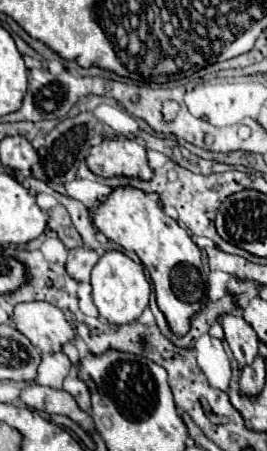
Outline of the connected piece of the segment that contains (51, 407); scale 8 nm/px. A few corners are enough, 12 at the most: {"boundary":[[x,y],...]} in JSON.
{"boundary":[[29,384],[19,396],[37,412],[65,414],[85,432],[93,420],[65,390]]}

